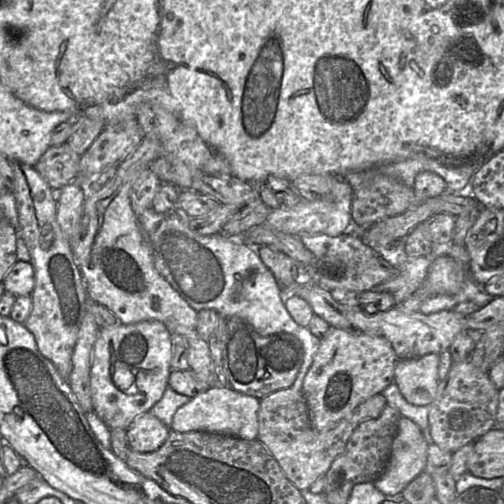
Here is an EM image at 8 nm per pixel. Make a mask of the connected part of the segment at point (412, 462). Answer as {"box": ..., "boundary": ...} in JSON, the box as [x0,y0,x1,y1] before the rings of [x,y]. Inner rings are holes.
{"box":[373,416,428,496],"boundary":[[[402,416],[398,421],[390,458],[383,473],[373,482],[375,487],[385,496],[400,495],[424,471],[428,447],[419,426]]]}

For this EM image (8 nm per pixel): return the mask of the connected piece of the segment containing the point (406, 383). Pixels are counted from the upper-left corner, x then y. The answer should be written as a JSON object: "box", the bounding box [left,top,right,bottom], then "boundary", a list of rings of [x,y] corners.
{"box":[394,353,439,406],"boundary":[[[431,353],[396,361],[394,382],[410,404],[425,406],[434,401],[439,385],[439,360],[439,354]]]}

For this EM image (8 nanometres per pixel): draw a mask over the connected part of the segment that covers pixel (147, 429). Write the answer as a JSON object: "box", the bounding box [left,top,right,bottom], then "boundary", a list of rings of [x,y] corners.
{"box":[127,412,171,453],"boundary":[[[151,412],[137,417],[127,429],[129,449],[140,453],[158,450],[166,441],[171,429]]]}

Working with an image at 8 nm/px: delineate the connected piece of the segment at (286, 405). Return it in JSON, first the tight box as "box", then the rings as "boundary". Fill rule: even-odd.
{"box":[258,387,386,491],"boundary":[[[291,387],[281,389],[260,401],[258,439],[277,460],[289,481],[300,491],[308,490],[320,476],[326,475],[332,462],[345,449],[356,427],[365,420],[378,417],[386,405],[386,398],[381,393],[375,394],[356,406],[333,428],[321,431],[311,423],[302,390]]]}

